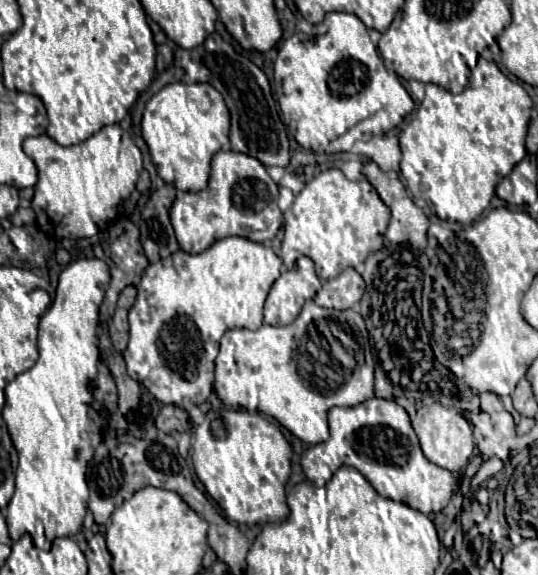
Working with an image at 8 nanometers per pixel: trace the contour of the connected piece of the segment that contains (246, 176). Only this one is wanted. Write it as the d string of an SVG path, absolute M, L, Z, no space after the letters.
M219 151L211 159L209 187L199 193L183 193L173 201L169 211L171 225L177 231L177 241L187 253L201 253L213 241L223 237L245 237L255 243L269 241L277 235L283 215L277 207L277 185L267 175L265 167L243 153Z

